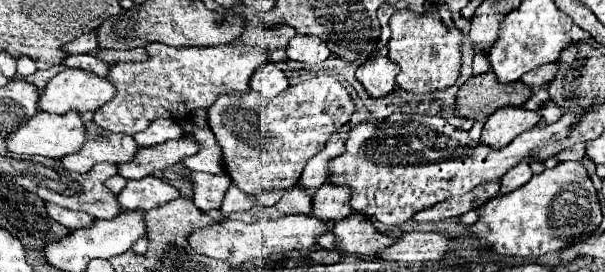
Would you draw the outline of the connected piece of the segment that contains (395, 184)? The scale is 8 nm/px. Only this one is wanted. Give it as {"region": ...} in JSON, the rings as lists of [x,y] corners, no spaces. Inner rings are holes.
{"region":[[[582,109],[568,111],[552,125],[522,133],[504,149],[472,143],[468,139],[468,131],[448,125],[442,117],[392,113],[390,117],[382,119],[382,123],[362,123],[350,129],[344,141],[344,153],[328,163],[326,183],[350,187],[350,205],[356,213],[374,215],[384,225],[400,225],[414,213],[450,197],[464,195],[484,181],[498,181],[520,161],[530,163],[532,151],[548,143],[564,141],[570,133],[570,127],[578,123],[582,113]]]}

